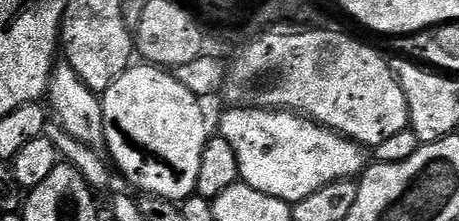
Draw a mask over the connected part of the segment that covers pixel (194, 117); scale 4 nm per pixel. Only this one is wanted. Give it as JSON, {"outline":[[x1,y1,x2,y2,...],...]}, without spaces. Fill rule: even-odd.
{"outline":[[131,65,107,91,101,92,104,117,104,141,113,166,135,187,135,192,155,199,167,199,176,204,196,192,196,176,200,174,200,157,208,138,206,115,199,96,180,85,177,74,153,65]]}

